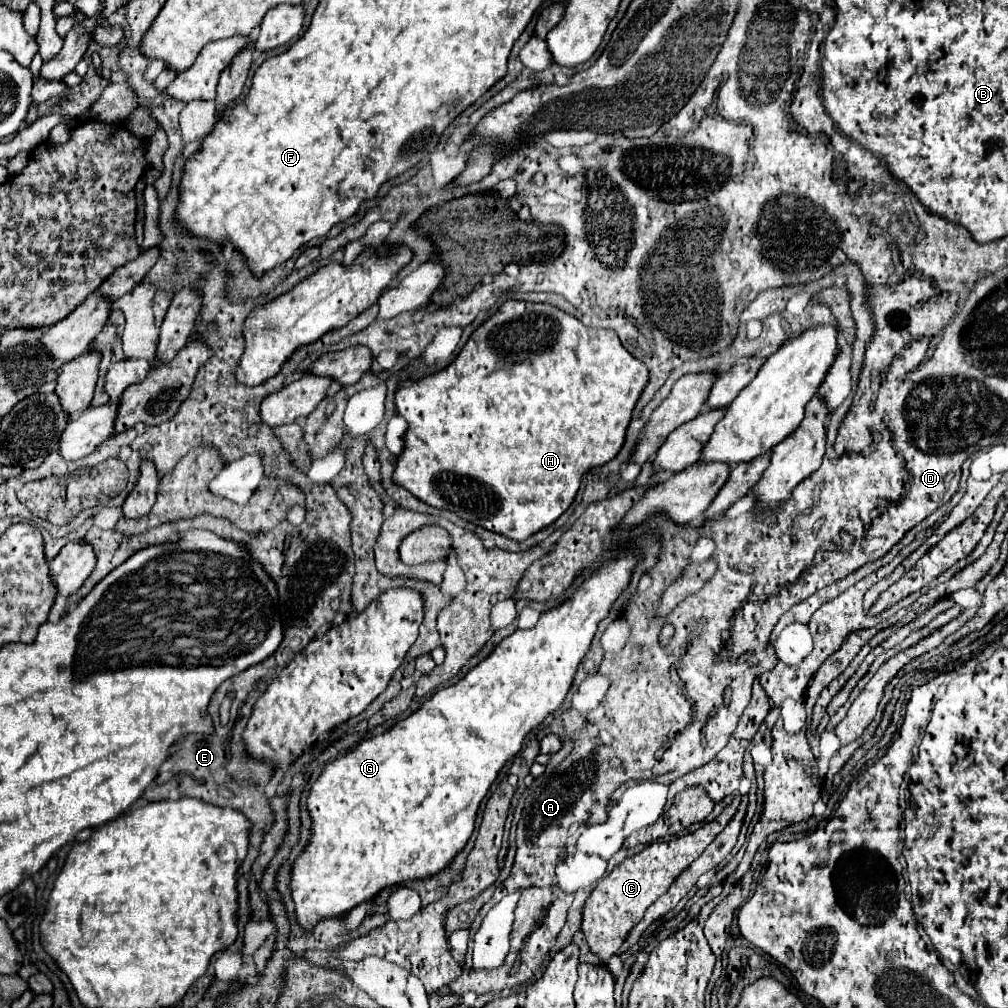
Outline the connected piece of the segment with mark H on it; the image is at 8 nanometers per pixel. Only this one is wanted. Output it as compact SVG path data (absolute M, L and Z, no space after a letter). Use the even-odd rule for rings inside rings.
M505 301L495 315L491 315L483 325L479 325L465 347L459 351L459 355L443 369L433 375L425 375L419 381L401 381L395 391L395 407L397 413L407 421L407 431L403 435L405 447L397 457L393 481L395 485L407 489L411 495L421 499L423 503L447 509L461 519L481 525L489 531L495 531L499 535L505 535L515 541L525 541L533 533L541 531L543 527L551 525L555 519L559 519L567 507L573 503L575 493L579 489L581 477L607 461L611 461L617 451L623 445L625 429L629 425L629 417L633 413L633 405L637 403L637 397L641 395L641 389L647 381L647 367L643 361L633 357L619 341L617 333L611 329L593 329L583 325L577 317L549 305L549 303L529 303L529 301Z

